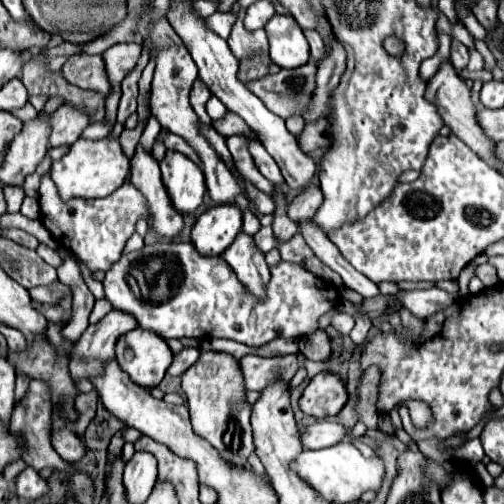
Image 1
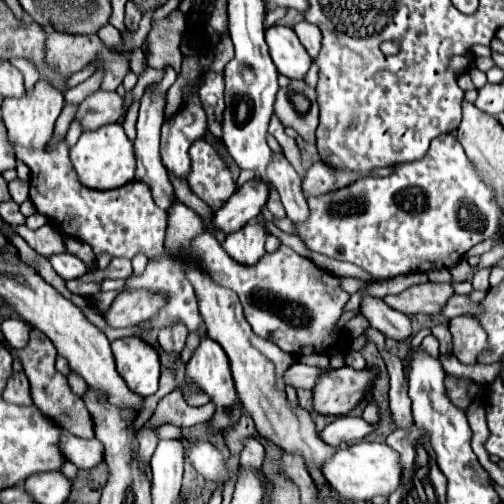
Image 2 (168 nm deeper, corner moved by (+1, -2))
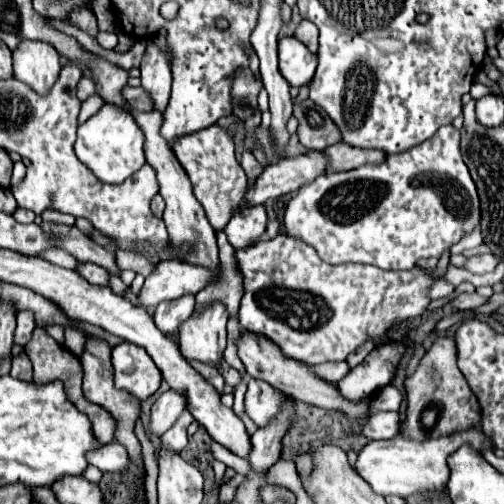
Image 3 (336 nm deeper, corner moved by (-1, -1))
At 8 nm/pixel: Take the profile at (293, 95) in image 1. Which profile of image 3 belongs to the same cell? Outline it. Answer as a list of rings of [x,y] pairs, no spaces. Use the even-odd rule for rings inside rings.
[[[310,98],[294,102],[294,118],[298,120],[298,138],[304,148],[322,152],[326,146],[340,142],[334,122]]]

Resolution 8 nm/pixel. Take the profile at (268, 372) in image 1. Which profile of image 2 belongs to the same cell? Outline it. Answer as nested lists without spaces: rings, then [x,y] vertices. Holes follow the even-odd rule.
[[[294,363],[294,365],[284,373],[284,381],[290,383],[290,385],[294,385],[294,387],[312,389],[322,373],[324,373],[322,369],[316,369],[316,367],[310,367],[310,365],[302,365],[302,363]]]

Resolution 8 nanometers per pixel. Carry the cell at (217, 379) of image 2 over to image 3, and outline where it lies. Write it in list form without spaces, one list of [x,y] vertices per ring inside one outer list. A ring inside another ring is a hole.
[[[214,304],[200,314],[192,314],[190,322],[180,330],[180,352],[188,360],[218,368],[224,360],[228,312],[222,304]]]

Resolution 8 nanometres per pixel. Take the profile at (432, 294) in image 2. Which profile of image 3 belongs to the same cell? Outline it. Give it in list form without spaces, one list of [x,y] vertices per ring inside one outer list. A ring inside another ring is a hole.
[[[472,292],[472,294],[458,294],[458,296],[450,302],[450,306],[452,306],[454,310],[470,310],[470,308],[482,306],[484,302],[488,302],[488,300],[482,298],[480,294],[476,294],[476,292]]]

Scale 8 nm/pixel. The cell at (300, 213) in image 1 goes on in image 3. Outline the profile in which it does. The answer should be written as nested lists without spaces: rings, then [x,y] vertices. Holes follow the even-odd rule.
[[[342,142],[328,146],[322,154],[328,160],[328,172],[348,172],[366,164],[380,164],[386,158],[378,150],[354,150],[354,146]]]

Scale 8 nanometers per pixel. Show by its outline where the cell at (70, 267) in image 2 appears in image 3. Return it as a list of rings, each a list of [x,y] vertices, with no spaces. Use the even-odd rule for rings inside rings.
[[[78,262],[76,272],[78,272],[82,278],[86,278],[88,282],[92,282],[92,284],[108,286],[108,272],[106,272],[106,270],[102,270],[102,268],[100,268],[100,266],[96,266],[96,264]]]

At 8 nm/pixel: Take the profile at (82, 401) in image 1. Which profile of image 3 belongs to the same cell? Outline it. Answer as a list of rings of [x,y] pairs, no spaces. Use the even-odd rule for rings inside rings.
[[[66,330],[66,342],[64,342],[64,346],[66,346],[76,358],[80,358],[80,354],[84,352],[84,344],[86,344],[86,342],[82,342],[82,334],[74,334],[74,330]]]

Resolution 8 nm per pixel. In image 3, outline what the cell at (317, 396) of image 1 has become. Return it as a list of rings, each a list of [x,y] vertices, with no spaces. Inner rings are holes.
[[[380,344],[376,346],[362,364],[354,366],[340,382],[334,386],[346,400],[366,400],[382,386],[390,384],[396,364],[404,354],[400,344]]]

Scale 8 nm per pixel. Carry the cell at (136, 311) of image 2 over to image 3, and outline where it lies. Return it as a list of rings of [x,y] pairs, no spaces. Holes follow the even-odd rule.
[[[164,260],[150,276],[146,276],[146,282],[138,294],[138,302],[142,308],[156,308],[160,302],[196,294],[204,286],[206,270],[200,270],[200,266],[186,266],[186,262]]]

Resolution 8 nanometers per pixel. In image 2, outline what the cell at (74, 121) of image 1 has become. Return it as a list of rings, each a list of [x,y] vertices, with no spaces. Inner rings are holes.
[[[98,89],[80,103],[76,119],[82,123],[84,131],[94,131],[102,125],[116,123],[124,113],[122,105],[124,99],[116,91]]]

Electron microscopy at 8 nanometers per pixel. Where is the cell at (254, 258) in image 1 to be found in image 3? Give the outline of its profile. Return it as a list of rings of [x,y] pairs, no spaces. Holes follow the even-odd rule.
[[[242,204],[238,210],[234,210],[234,216],[226,224],[224,232],[228,236],[228,242],[236,248],[248,248],[262,240],[266,232],[268,216],[264,206],[246,206]]]

